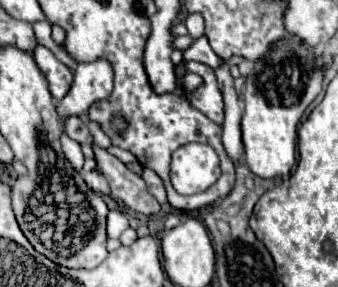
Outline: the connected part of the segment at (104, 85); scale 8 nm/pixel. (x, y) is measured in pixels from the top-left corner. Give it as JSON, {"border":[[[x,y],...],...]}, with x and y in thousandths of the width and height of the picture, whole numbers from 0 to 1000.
{"border":[[[281,209],[257,223],[234,223],[222,244],[222,279],[210,314],[169,355],[169,390],[180,432],[204,404],[240,404],[263,383],[263,369],[287,348],[322,341],[334,314],[334,237],[317,209]]]}

